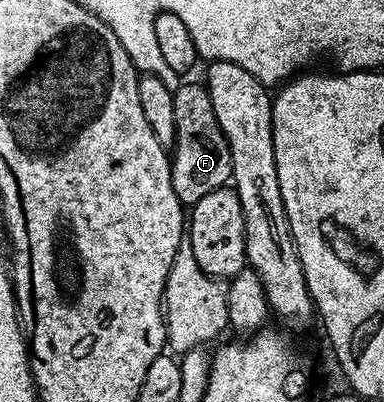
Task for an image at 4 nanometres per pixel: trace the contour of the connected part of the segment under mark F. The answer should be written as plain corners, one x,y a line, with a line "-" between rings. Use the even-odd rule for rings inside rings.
203,83
177,87
172,97
176,127
176,142
170,149
172,185
181,204
191,206
206,198
210,190
223,188
231,181
230,146
226,134
222,134
222,126
218,126
218,118
214,118
214,102
210,102
210,94

